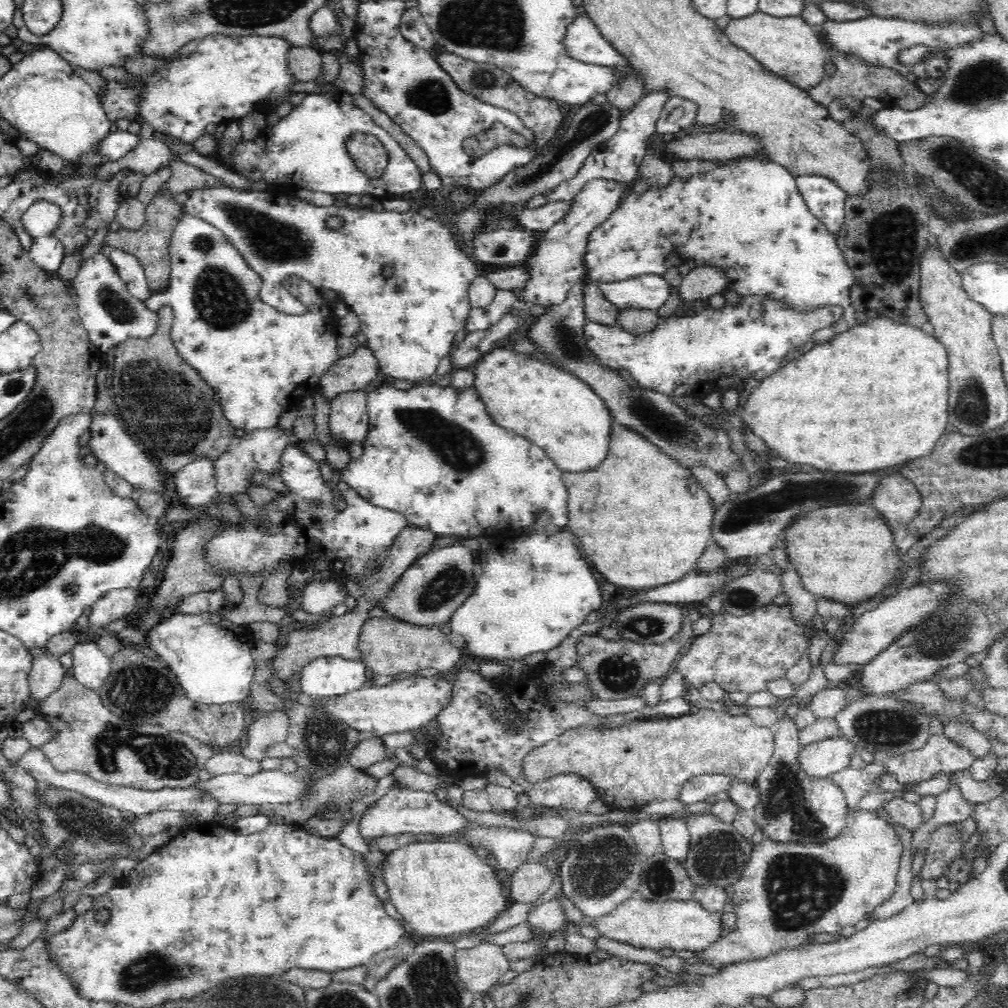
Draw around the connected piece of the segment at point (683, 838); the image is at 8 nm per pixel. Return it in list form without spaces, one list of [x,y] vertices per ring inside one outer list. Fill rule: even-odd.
[[[683,816],[658,817],[662,852],[666,857],[682,864],[687,860],[690,831]]]

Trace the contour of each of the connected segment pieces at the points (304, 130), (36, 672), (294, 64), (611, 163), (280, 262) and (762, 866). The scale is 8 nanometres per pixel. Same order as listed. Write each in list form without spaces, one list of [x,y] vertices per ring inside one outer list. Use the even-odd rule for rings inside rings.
[[[334,89],[327,93],[310,93],[306,95],[301,103],[292,108],[291,112],[284,118],[279,118],[276,124],[269,124],[260,132],[253,141],[244,141],[240,138],[234,150],[225,153],[221,148],[221,136],[216,139],[217,148],[211,155],[214,161],[224,162],[224,166],[233,173],[238,173],[252,181],[264,180],[271,187],[282,186],[284,188],[298,188],[313,190],[314,192],[326,192],[326,194],[347,194],[351,198],[358,198],[364,194],[371,194],[377,198],[388,198],[390,195],[406,194],[418,190],[422,183],[422,175],[418,166],[410,159],[404,148],[382,127],[362,110],[356,107],[352,101],[354,98],[348,91]],[[363,132],[371,134],[380,140],[388,153],[387,167],[380,178],[368,178],[366,173],[360,170],[356,163],[351,160],[346,151],[346,140],[356,134]]]
[[[44,654],[34,657],[29,674],[31,698],[43,703],[52,692],[56,692],[65,679],[64,669],[56,655]]]
[[[292,47],[288,52],[288,69],[296,82],[308,82],[322,76],[322,55],[314,47]]]
[[[664,90],[650,91],[630,109],[630,112],[626,114],[620,120],[619,129],[616,134],[610,138],[595,146],[588,158],[584,160],[582,168],[578,170],[578,174],[570,180],[564,180],[560,182],[554,190],[548,190],[546,194],[538,194],[534,198],[530,198],[526,203],[529,208],[538,208],[548,204],[552,201],[572,201],[576,194],[578,194],[586,182],[594,180],[594,178],[605,178],[606,180],[617,180],[623,183],[632,185],[632,183],[639,177],[638,168],[642,164],[642,158],[646,154],[646,148],[648,148],[648,142],[650,142],[650,136],[654,136],[656,132],[656,122],[658,122],[658,116],[664,108],[664,104],[670,93]]]
[[[223,185],[218,186],[218,188],[194,188],[194,190],[190,190],[190,192],[186,193],[191,195],[191,197],[184,204],[185,212],[192,216],[202,218],[202,220],[218,227],[218,229],[230,239],[232,245],[242,254],[246,263],[262,278],[263,284],[260,288],[260,299],[265,304],[276,308],[279,312],[286,315],[304,314],[306,308],[283,284],[286,278],[290,278],[294,275],[302,278],[305,282],[312,284],[312,286],[316,288],[322,287],[323,289],[334,292],[346,303],[350,311],[359,316],[361,324],[360,331],[367,338],[367,346],[372,350],[372,353],[374,353],[374,357],[378,359],[379,371],[382,371],[388,377],[398,380],[408,380],[408,382],[414,384],[420,384],[429,380],[434,374],[436,375],[440,360],[449,354],[456,332],[460,332],[468,320],[472,309],[471,303],[469,302],[468,288],[470,288],[471,282],[478,277],[478,270],[470,256],[469,250],[461,246],[451,229],[446,227],[446,224],[441,220],[423,217],[418,212],[415,212],[414,209],[407,210],[406,212],[394,212],[386,209],[382,212],[376,212],[370,207],[360,206],[358,204],[350,204],[345,207],[336,207],[335,205],[317,206],[302,201],[289,192],[276,193],[273,189],[265,191],[242,191],[238,188]],[[328,216],[341,216],[344,219],[344,224],[338,229],[328,228],[328,226],[326,226],[326,218],[328,218]],[[382,264],[394,265],[393,274],[391,277],[387,277],[386,280],[382,275]]]
[[[848,807],[844,830],[824,843],[804,845],[802,842],[778,842],[763,838],[753,848],[742,876],[733,884],[731,901],[737,916],[733,931],[719,938],[710,948],[698,951],[695,958],[701,960],[699,964],[720,968],[722,964],[766,958],[783,948],[806,945],[811,934],[827,932],[835,935],[845,926],[854,926],[860,920],[870,918],[877,906],[892,897],[897,885],[904,844],[896,826],[898,824],[894,820],[886,822],[875,812]]]

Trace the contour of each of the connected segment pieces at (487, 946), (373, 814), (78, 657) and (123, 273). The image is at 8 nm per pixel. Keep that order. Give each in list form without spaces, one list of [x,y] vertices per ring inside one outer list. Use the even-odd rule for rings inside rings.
[[[484,942],[472,948],[457,949],[454,956],[458,977],[476,996],[490,993],[494,985],[511,976],[509,960],[502,945]]]
[[[394,785],[388,794],[384,794],[367,808],[359,826],[362,837],[369,843],[380,836],[396,834],[435,834],[443,838],[453,838],[456,832],[470,823],[455,808],[440,802],[436,794]]]
[[[93,640],[77,642],[71,650],[72,672],[82,686],[98,692],[112,670],[112,659]]]
[[[106,242],[102,244],[100,254],[102,257],[110,258],[110,262],[118,270],[121,280],[135,298],[146,302],[150,296],[154,295],[148,286],[145,271],[136,257],[112,246],[107,246]]]

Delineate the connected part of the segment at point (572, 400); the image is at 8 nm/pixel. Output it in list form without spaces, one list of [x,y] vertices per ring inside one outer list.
[[[506,348],[488,351],[477,366],[474,389],[494,423],[543,448],[563,472],[586,472],[602,464],[610,444],[611,412],[584,381],[537,355]]]

